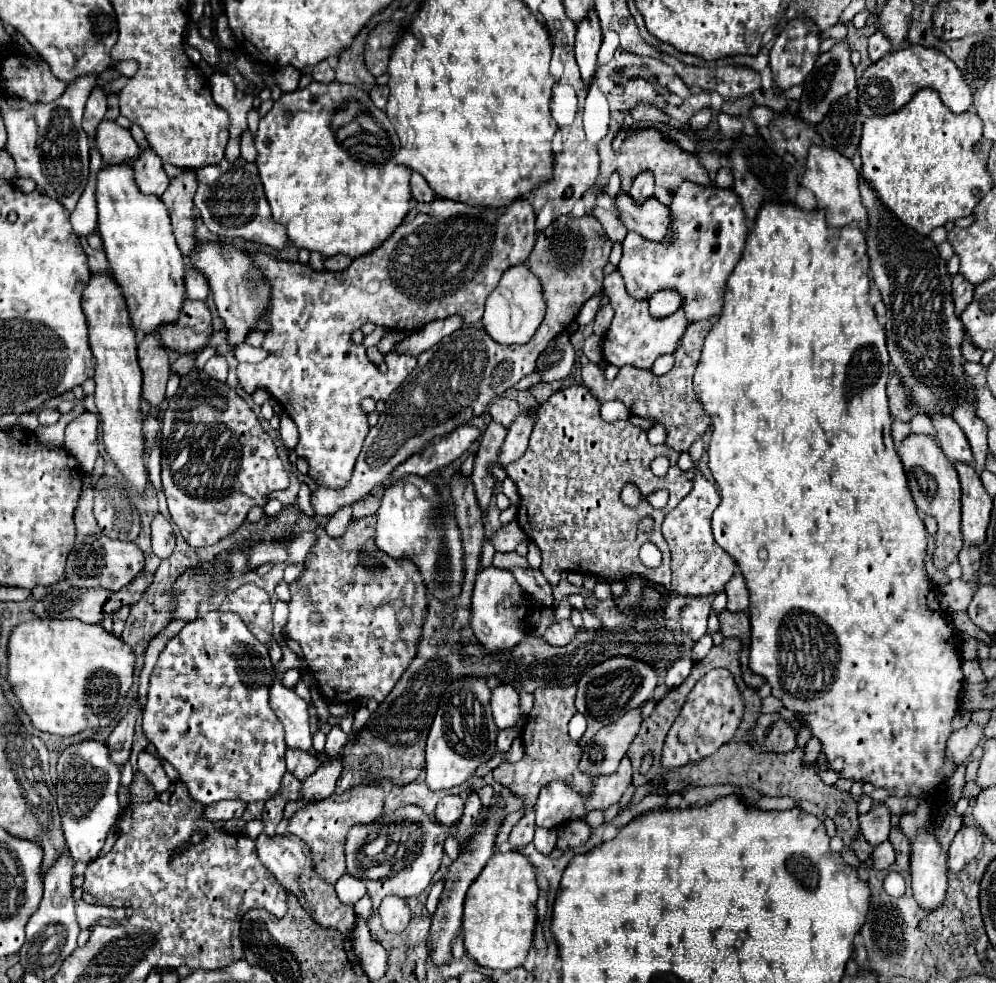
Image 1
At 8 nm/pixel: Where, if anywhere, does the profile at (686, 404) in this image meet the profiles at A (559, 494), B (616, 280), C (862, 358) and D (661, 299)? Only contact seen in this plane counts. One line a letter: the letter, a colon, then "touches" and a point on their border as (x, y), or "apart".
A: touches (591, 392)
B: touches (634, 366)
C: touches (693, 375)
D: apart

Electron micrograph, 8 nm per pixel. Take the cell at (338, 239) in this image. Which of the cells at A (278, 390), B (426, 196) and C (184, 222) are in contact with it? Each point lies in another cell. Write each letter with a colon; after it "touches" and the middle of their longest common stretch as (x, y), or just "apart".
A: touches (384, 240)
B: touches (410, 185)
C: apart

